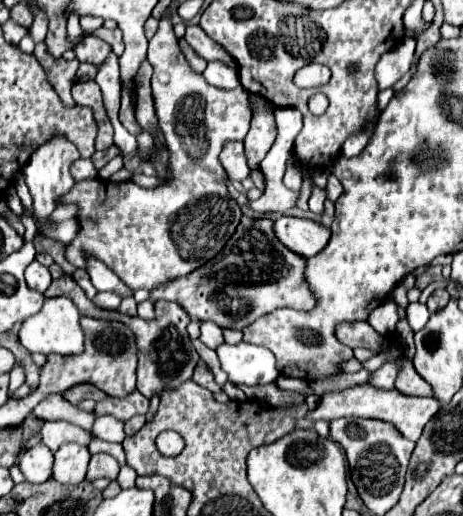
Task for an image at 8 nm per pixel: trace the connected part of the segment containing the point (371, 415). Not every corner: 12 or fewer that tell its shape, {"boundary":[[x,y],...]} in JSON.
{"boundary":[[358,385],[326,393],[312,421],[368,417],[410,441],[441,403]]}

